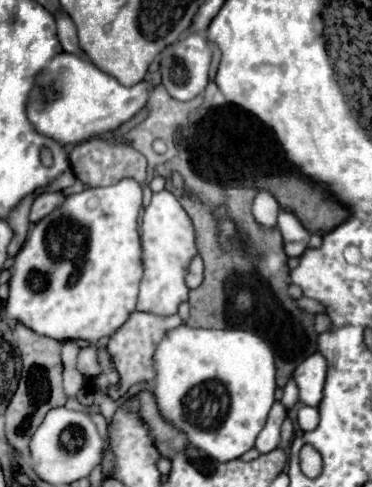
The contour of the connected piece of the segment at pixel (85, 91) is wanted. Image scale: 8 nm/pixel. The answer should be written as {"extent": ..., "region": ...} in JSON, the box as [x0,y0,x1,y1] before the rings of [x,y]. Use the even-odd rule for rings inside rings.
{"extent":[26,52,152,146],"region":[[[68,52],[56,54],[35,83],[26,106],[28,120],[36,132],[62,146],[76,146],[116,130],[146,104],[152,90],[152,84],[146,80],[130,88],[122,86],[118,80],[98,70],[90,60]],[[46,90],[50,90],[50,98],[46,98]]]}

